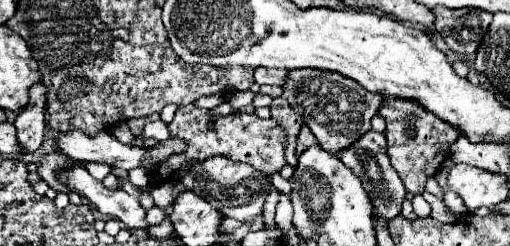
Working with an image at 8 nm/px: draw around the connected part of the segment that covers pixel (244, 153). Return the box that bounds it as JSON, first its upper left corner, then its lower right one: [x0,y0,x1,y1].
[150,104,286,182]

